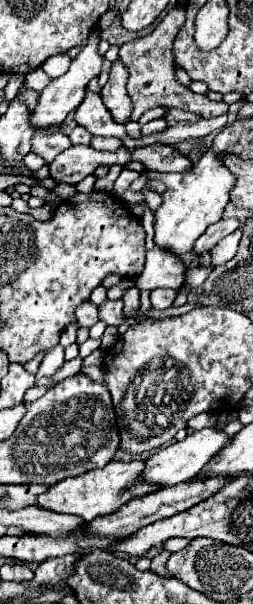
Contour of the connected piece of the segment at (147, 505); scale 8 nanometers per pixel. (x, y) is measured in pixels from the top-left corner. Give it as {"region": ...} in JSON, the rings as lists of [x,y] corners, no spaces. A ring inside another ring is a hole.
{"region":[[[215,476],[215,478],[177,484],[177,486],[171,486],[171,488],[161,488],[157,492],[151,492],[149,496],[141,496],[137,500],[129,500],[129,504],[125,504],[125,508],[119,508],[117,512],[113,512],[109,516],[99,516],[97,520],[87,522],[81,528],[81,532],[89,532],[89,536],[129,536],[129,534],[137,532],[139,528],[143,528],[147,524],[171,518],[171,516],[175,516],[175,514],[199,504],[201,500],[207,500],[217,490],[221,490],[227,482],[229,482],[229,476]]]}

